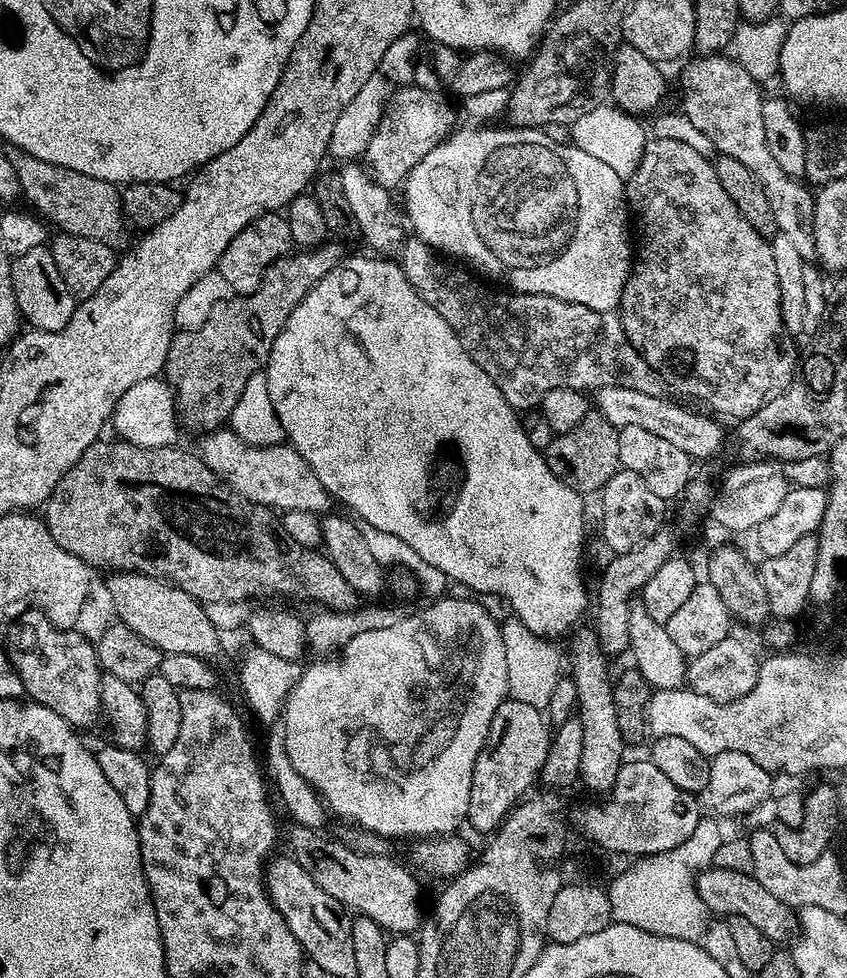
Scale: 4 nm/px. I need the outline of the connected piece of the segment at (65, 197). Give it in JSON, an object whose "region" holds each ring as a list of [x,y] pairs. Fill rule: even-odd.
{"region":[[[11,149],[8,157],[18,174],[23,199],[36,207],[35,211],[41,217],[46,216],[56,224],[61,233],[91,238],[94,242],[102,242],[117,252],[126,252],[133,247],[119,185],[65,167],[54,166],[53,163],[35,158],[20,149]]]}

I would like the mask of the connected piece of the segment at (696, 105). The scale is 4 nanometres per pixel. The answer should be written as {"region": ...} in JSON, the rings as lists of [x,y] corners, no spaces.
{"region":[[[704,54],[688,68],[688,81],[684,84],[684,105],[682,111],[685,116],[706,134],[706,138],[714,145],[717,153],[738,159],[739,156],[754,156],[754,158],[764,158],[762,168],[766,164],[778,167],[776,159],[770,154],[769,147],[766,146],[766,137],[762,124],[762,106],[765,97],[760,96],[761,85],[747,73],[739,61],[732,60],[725,54]]]}

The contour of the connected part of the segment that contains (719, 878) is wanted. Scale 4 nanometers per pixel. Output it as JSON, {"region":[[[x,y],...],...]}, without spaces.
{"region":[[[712,866],[705,869],[697,877],[696,887],[699,897],[703,900],[704,907],[707,908],[709,913],[715,914],[717,917],[741,916],[746,918],[748,922],[758,926],[758,930],[762,930],[762,934],[769,942],[784,940],[788,935],[790,935],[789,937],[793,935],[793,925],[791,928],[788,923],[791,920],[793,923],[794,918],[793,915],[792,918],[788,915],[787,905],[778,898],[774,898],[774,894],[770,894],[770,890],[766,890],[766,886],[762,886],[762,882],[758,882],[751,872],[722,870]]]}

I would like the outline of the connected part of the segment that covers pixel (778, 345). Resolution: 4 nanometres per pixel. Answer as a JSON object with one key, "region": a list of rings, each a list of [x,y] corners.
{"region":[[[648,138],[644,141],[644,153],[634,170],[634,174],[626,180],[626,199],[631,215],[634,217],[634,228],[640,231],[640,244],[638,240],[638,255],[634,260],[634,270],[628,273],[628,280],[624,284],[624,289],[620,291],[620,302],[618,305],[618,315],[624,324],[626,334],[630,342],[635,346],[642,358],[646,362],[658,362],[658,344],[660,340],[668,344],[668,336],[674,336],[678,344],[686,344],[694,348],[694,354],[700,360],[700,372],[702,372],[702,382],[700,386],[690,384],[690,395],[687,399],[692,402],[701,400],[704,404],[709,404],[716,412],[721,412],[724,416],[736,416],[743,418],[755,414],[762,401],[773,395],[781,387],[780,376],[791,377],[798,364],[796,352],[792,349],[792,344],[788,341],[788,336],[784,333],[784,312],[780,309],[782,297],[778,286],[778,274],[776,273],[776,263],[772,253],[772,245],[756,232],[754,226],[741,214],[739,206],[731,200],[726,190],[722,188],[716,173],[716,165],[705,153],[694,150],[686,146],[686,142],[678,142],[674,138]]]}

